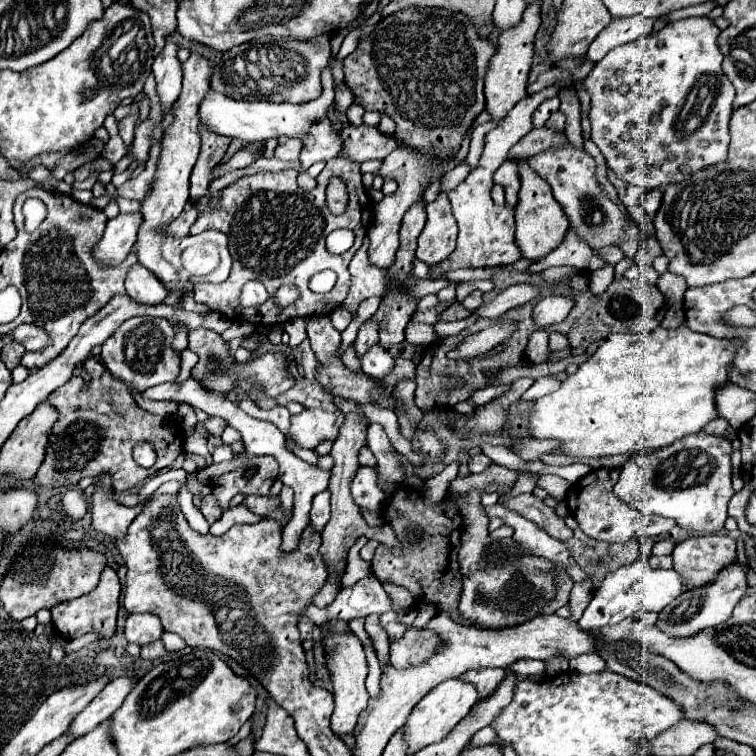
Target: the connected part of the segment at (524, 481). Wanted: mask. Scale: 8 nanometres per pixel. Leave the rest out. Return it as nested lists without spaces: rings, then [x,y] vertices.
[[[522,474],[519,476],[519,479],[516,482],[516,485],[511,491],[508,492],[508,495],[501,495],[499,497],[498,503],[504,502],[510,497],[515,497],[522,493],[530,493],[536,487],[536,474]]]

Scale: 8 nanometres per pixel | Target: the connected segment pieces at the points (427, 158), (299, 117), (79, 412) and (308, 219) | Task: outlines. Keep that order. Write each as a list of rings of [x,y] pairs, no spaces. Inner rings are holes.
[[[402,146],[400,150],[394,150],[392,154],[388,154],[384,158],[384,166],[376,172],[382,178],[392,178],[398,182],[398,190],[390,196],[384,196],[374,210],[374,220],[372,226],[368,230],[368,238],[370,238],[370,248],[368,248],[368,256],[370,262],[378,268],[390,268],[390,262],[394,262],[394,254],[398,250],[398,230],[402,224],[402,216],[406,214],[406,210],[420,200],[422,192],[434,182],[438,180],[446,168],[454,162],[456,158],[434,158],[434,154],[424,152],[424,150],[414,150],[412,146]]]
[[[330,64],[324,70],[324,76],[328,76],[328,82],[324,82],[324,92],[318,100],[306,102],[306,104],[274,104],[274,102],[262,102],[262,100],[230,100],[224,94],[208,92],[202,106],[200,106],[200,120],[204,126],[208,126],[212,132],[232,138],[242,138],[246,142],[256,140],[270,140],[270,138],[308,138],[312,124],[316,124],[318,118],[328,118],[328,110],[334,104],[334,82],[330,74]]]
[[[88,358],[84,362],[84,370],[92,376],[90,386],[86,386],[80,376],[74,376],[48,398],[48,402],[58,408],[60,418],[50,434],[46,460],[36,474],[36,482],[48,488],[68,484],[72,486],[78,484],[80,478],[110,472],[116,492],[132,490],[136,484],[169,466],[182,454],[184,428],[174,418],[164,418],[142,410],[130,396],[128,386],[122,380],[110,376],[96,358]],[[140,440],[154,442],[158,452],[158,460],[150,468],[140,468],[132,460],[132,446]]]
[[[332,158],[332,168],[322,170],[320,176],[320,192],[316,196],[304,196],[304,192],[296,184],[296,170],[280,170],[280,172],[256,172],[240,178],[236,184],[220,190],[218,206],[204,208],[194,222],[190,234],[204,232],[208,228],[220,230],[228,236],[230,254],[234,260],[232,272],[228,280],[220,284],[196,284],[194,300],[198,304],[208,306],[208,310],[216,310],[230,320],[244,318],[250,324],[284,324],[292,318],[310,318],[316,314],[324,314],[326,310],[342,306],[350,290],[350,272],[348,264],[356,250],[362,246],[366,238],[366,228],[372,220],[372,200],[368,198],[362,186],[362,172],[358,162],[350,162],[346,158]],[[324,176],[340,176],[348,184],[350,202],[342,216],[332,216],[324,202]],[[336,228],[348,228],[354,232],[354,246],[344,254],[330,254],[326,250],[326,236]],[[322,270],[334,270],[338,274],[336,288],[328,294],[316,294],[308,288],[308,280]],[[246,280],[260,280],[270,294],[274,294],[284,284],[296,284],[302,292],[302,312],[282,312],[274,306],[272,298],[258,308],[250,308],[248,312],[236,312],[236,298],[240,296],[240,288]]]

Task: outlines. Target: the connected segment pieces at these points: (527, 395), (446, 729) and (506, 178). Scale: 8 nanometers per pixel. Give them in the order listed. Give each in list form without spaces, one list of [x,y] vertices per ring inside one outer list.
[[[550,374],[548,376],[542,376],[542,378],[534,380],[534,384],[522,394],[522,400],[538,400],[538,398],[542,398],[542,396],[558,390],[560,384],[562,382],[556,376],[550,376]]]
[[[446,680],[442,684],[438,684],[432,692],[428,692],[412,710],[406,726],[404,726],[404,740],[410,744],[408,754],[414,754],[416,750],[440,742],[442,738],[446,738],[450,734],[450,730],[454,730],[454,726],[468,716],[468,712],[472,710],[472,706],[478,702],[478,692],[474,690],[474,686],[470,686],[468,682],[458,680]]]
[[[506,160],[494,174],[494,182],[504,186],[506,190],[506,204],[514,206],[518,202],[518,162],[516,160]]]

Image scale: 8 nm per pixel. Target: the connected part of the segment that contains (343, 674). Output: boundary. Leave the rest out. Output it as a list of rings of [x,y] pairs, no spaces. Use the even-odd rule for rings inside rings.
[[[328,624],[320,626],[322,632],[322,646],[326,652],[326,668],[330,672],[332,678],[332,686],[334,686],[334,714],[332,714],[332,732],[334,734],[354,734],[354,726],[358,724],[358,714],[362,714],[362,710],[368,706],[368,692],[366,692],[366,676],[368,676],[368,662],[364,656],[364,648],[362,642],[358,640],[358,636],[350,630],[346,632],[334,632],[328,628]]]

